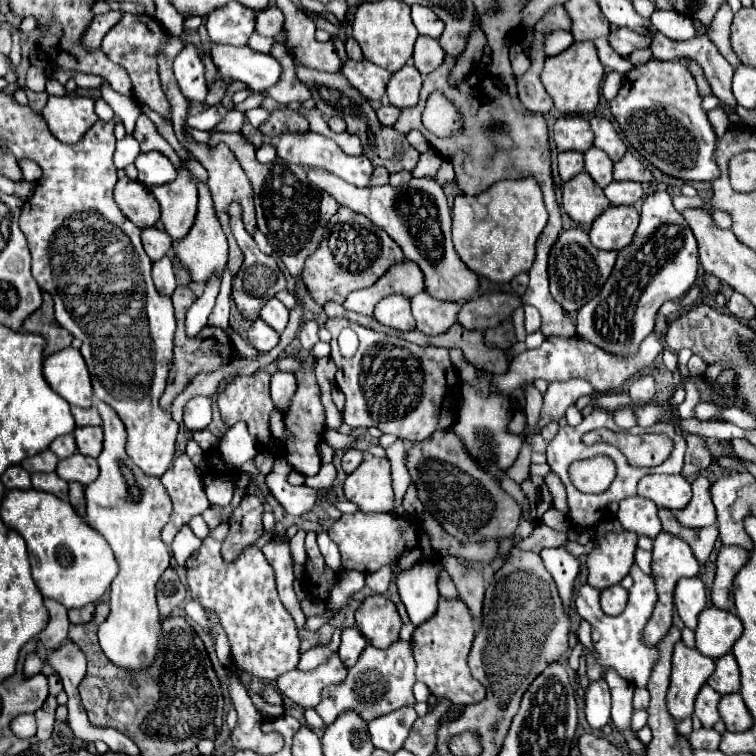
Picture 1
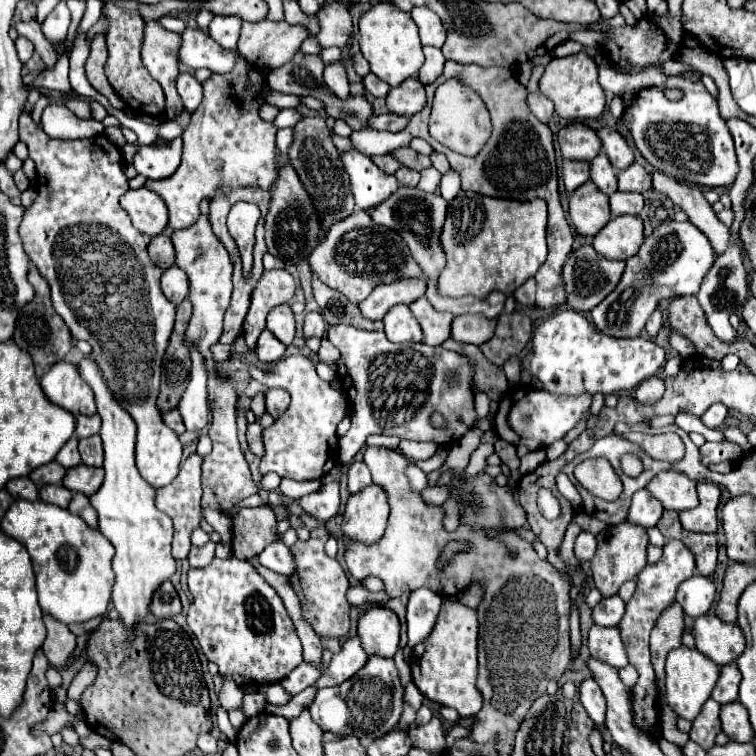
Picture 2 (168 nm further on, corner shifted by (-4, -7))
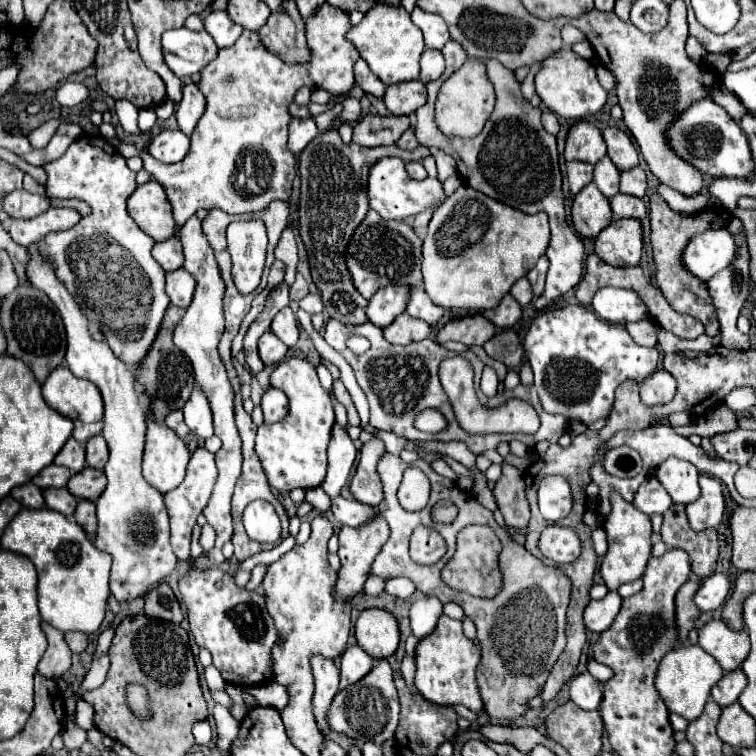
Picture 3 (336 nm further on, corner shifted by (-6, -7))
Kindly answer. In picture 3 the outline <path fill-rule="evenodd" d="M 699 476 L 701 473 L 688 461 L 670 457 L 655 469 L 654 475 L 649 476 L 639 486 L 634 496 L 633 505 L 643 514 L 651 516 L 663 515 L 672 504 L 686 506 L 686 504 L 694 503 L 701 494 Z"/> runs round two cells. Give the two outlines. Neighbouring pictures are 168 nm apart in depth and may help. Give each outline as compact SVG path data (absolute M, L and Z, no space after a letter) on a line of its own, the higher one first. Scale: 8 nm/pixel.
M670 457L655 469L654 476L666 489L673 504L686 506L700 498L701 473L688 461Z
M654 475L643 481L633 500L634 507L648 516L663 515L672 504L672 498Z

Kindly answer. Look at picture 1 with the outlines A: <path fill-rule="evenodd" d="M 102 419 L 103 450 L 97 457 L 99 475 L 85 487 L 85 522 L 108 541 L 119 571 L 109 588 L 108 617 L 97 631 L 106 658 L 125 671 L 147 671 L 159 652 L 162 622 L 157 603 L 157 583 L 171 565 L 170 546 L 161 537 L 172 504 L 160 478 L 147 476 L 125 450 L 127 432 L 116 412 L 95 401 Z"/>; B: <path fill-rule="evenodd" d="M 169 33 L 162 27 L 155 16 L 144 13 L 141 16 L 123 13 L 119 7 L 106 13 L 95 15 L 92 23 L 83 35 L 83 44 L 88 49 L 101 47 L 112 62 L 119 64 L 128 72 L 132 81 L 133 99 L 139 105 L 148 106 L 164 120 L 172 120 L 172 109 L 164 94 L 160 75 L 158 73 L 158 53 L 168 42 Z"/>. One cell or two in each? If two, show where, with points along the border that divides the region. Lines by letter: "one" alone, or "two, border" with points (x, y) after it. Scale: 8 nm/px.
A: one
B: two, border (123, 13), (119, 20), (103, 36), (100, 42), (101, 46)

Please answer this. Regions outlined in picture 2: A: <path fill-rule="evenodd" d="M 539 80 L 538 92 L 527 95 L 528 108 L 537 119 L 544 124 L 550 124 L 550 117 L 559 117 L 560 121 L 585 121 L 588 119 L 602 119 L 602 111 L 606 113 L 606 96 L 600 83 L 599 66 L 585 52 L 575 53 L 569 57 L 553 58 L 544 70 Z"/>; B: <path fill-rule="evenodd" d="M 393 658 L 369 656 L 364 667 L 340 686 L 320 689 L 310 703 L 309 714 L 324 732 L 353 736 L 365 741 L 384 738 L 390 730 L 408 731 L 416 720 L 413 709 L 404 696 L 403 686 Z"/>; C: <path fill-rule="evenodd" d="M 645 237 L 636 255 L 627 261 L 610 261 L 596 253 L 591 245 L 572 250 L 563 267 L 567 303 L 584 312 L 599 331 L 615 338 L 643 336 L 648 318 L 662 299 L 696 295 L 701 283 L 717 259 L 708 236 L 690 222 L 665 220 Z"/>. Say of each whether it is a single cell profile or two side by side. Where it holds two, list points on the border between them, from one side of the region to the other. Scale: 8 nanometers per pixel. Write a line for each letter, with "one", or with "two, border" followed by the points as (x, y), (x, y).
A: two, border (538, 91), (553, 102), (555, 114)
B: two, border (403, 694), (401, 698), (402, 712), (393, 729)
C: two, border (625, 261), (625, 267), (619, 281), (588, 313)

